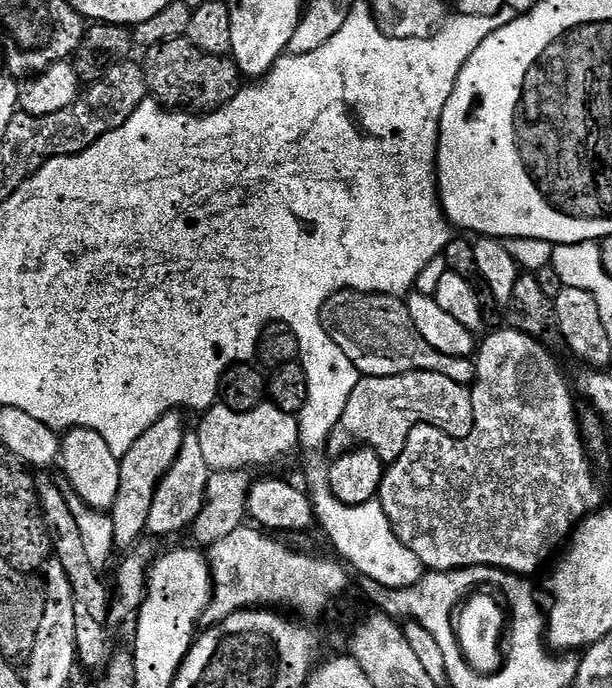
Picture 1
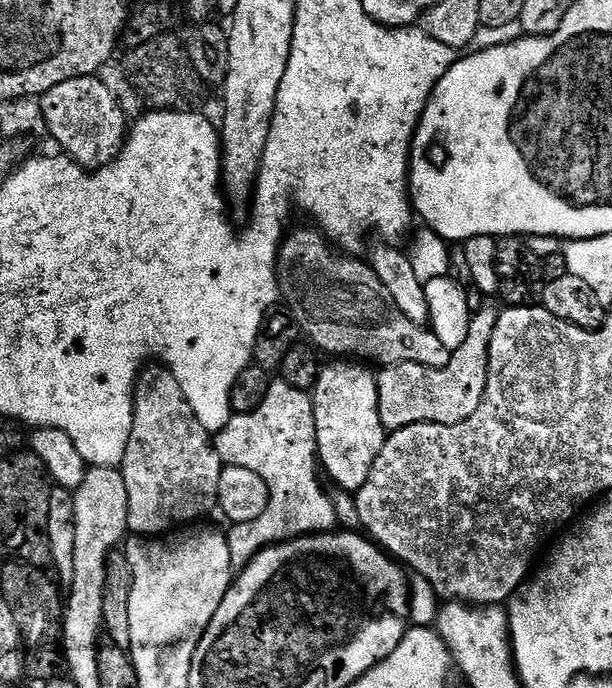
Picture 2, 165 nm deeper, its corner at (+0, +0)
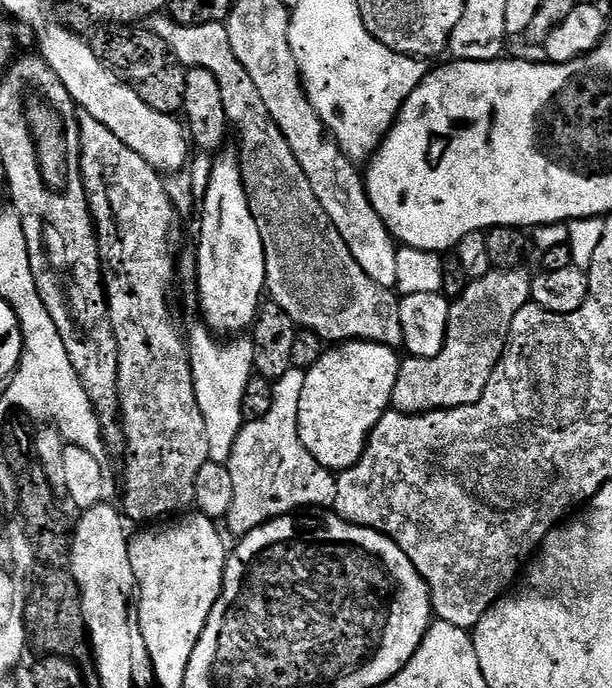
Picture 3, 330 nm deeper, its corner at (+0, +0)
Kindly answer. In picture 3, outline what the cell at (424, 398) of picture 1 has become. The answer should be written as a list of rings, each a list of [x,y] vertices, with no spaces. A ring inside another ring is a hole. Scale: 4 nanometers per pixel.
[[[523,267],[502,268],[468,282],[464,293],[451,301],[446,342],[440,353],[434,358],[408,358],[401,363],[392,395],[395,411],[418,416],[479,402],[490,382],[490,374],[494,374],[494,366],[498,366],[504,353],[514,314],[532,299],[532,276],[524,271]]]

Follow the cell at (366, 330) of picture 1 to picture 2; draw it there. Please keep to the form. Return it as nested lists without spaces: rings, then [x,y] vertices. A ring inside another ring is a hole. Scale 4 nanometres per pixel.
[[[300,228],[297,232],[289,231],[280,245],[280,254],[276,258],[280,300],[292,319],[296,321],[297,329],[303,335],[304,332],[308,335],[307,343],[321,353],[329,352],[332,355],[329,357],[355,358],[372,366],[405,362],[431,365],[432,355],[438,352],[436,335],[430,330],[425,330],[421,325],[412,324],[406,318],[406,314],[398,310],[398,306],[390,298],[382,282],[378,282],[378,278],[367,263],[362,264],[358,260],[351,260],[348,257],[351,255],[333,250],[329,241],[319,231],[308,228]]]

